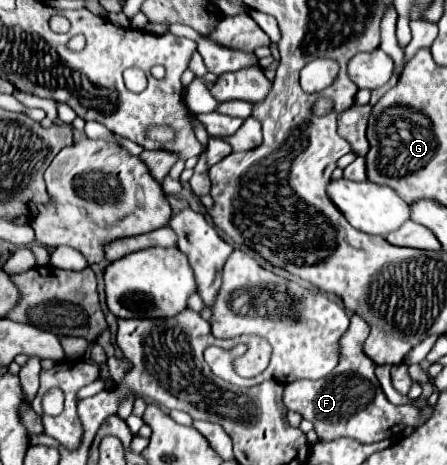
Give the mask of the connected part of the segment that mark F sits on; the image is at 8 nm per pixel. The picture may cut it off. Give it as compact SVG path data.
M352 316L346 334L342 336L338 350L338 366L322 380L296 380L286 384L284 404L288 410L302 414L314 424L320 440L336 440L342 436L356 438L358 442L380 442L386 438L398 438L404 428L418 428L424 424L422 412L410 404L396 406L384 396L378 378L374 376L376 364L366 358L362 344L368 338L370 326L360 318Z

